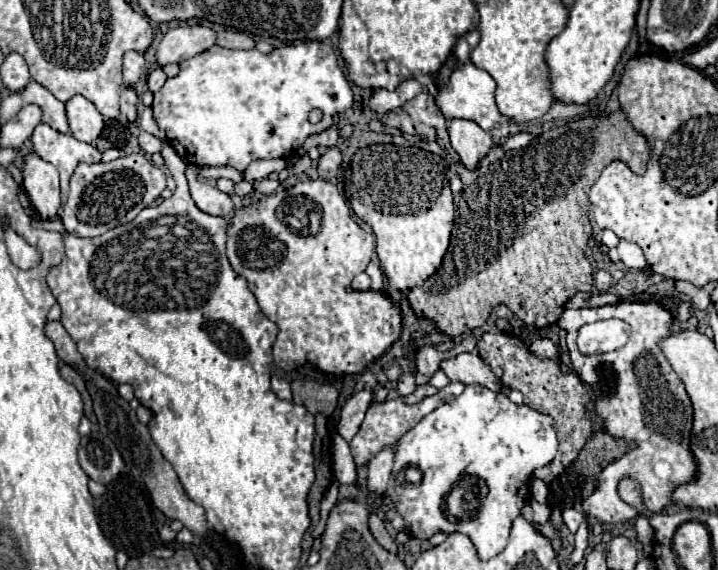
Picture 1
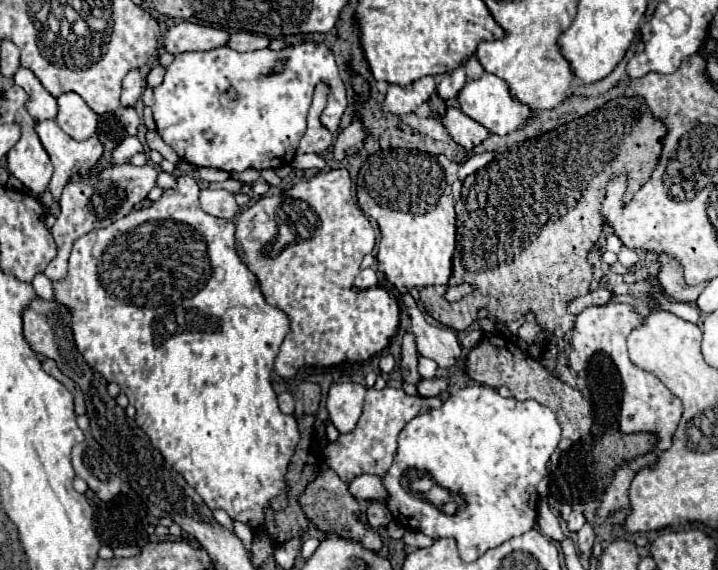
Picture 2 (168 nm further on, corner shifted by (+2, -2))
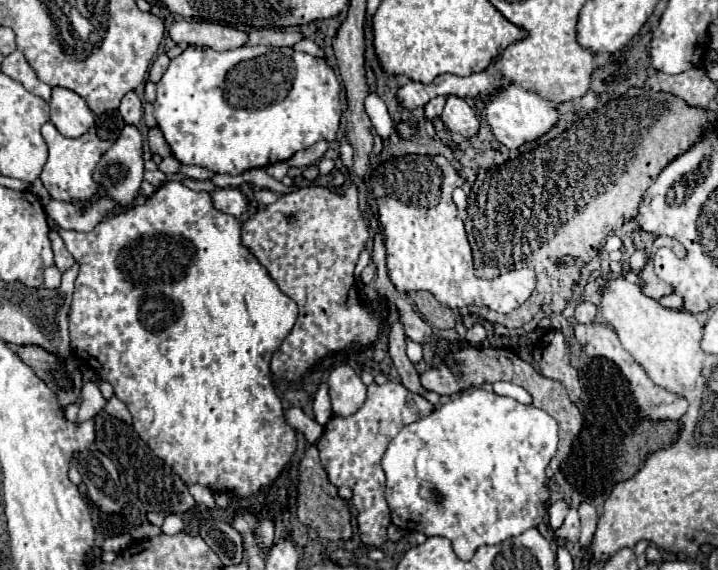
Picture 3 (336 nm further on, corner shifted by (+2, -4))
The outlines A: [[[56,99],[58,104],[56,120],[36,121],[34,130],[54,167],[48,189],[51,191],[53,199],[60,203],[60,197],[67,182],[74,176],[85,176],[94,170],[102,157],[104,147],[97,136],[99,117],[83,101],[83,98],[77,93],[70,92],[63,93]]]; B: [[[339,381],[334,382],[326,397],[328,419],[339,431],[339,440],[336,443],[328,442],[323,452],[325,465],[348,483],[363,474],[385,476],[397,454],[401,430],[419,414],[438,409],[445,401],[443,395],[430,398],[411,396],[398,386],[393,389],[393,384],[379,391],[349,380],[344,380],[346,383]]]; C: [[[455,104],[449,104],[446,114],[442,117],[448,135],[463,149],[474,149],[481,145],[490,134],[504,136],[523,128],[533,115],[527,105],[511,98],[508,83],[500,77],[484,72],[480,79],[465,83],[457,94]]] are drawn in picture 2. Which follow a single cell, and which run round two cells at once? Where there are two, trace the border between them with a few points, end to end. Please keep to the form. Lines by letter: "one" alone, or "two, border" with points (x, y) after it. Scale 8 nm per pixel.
A: two, border (56, 120), (76, 140), (85, 140), (96, 135)
B: two, border (367, 388), (362, 411), (356, 425), (349, 432), (340, 434)
C: two, border (454, 104), (476, 120), (489, 134)

